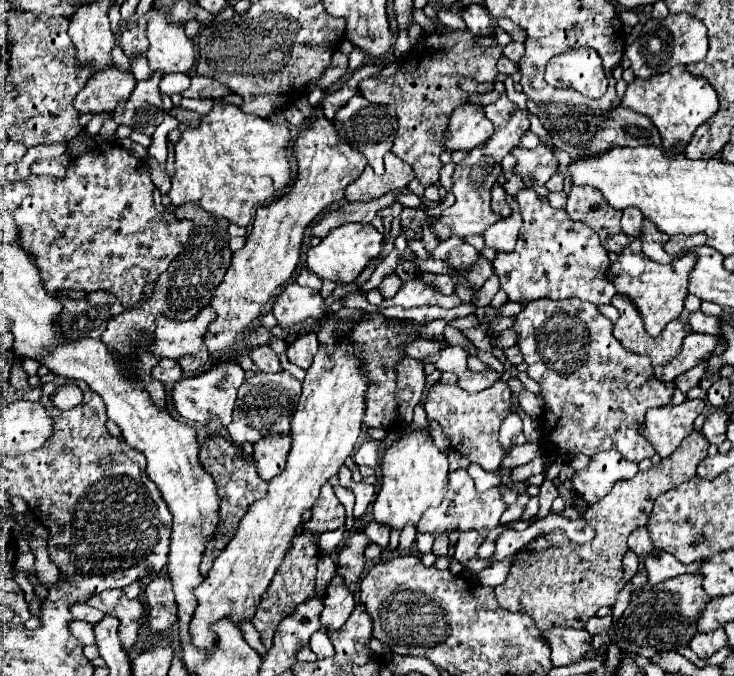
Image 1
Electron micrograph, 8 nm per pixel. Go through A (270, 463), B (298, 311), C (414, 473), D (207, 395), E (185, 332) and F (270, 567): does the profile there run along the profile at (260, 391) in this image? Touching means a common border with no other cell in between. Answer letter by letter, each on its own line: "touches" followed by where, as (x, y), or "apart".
A: touches (271, 435)
B: apart
C: apart
D: touches (234, 402)
E: apart
F: touches (294, 408)

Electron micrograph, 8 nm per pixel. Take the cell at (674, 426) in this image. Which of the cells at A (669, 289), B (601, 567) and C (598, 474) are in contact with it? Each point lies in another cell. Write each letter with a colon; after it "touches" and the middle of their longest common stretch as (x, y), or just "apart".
A: apart
B: touches (679, 445)
C: apart

